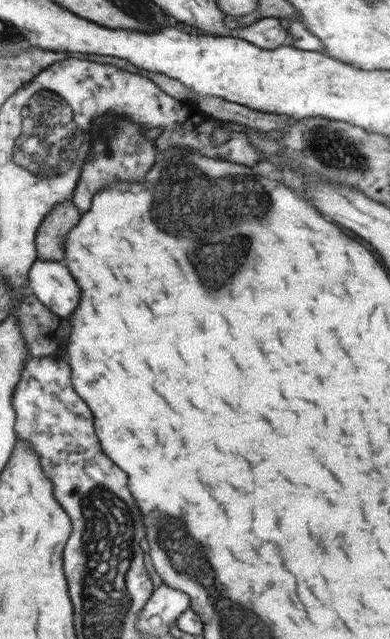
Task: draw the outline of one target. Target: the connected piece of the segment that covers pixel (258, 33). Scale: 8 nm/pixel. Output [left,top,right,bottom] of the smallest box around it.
[237,17,287,50]

